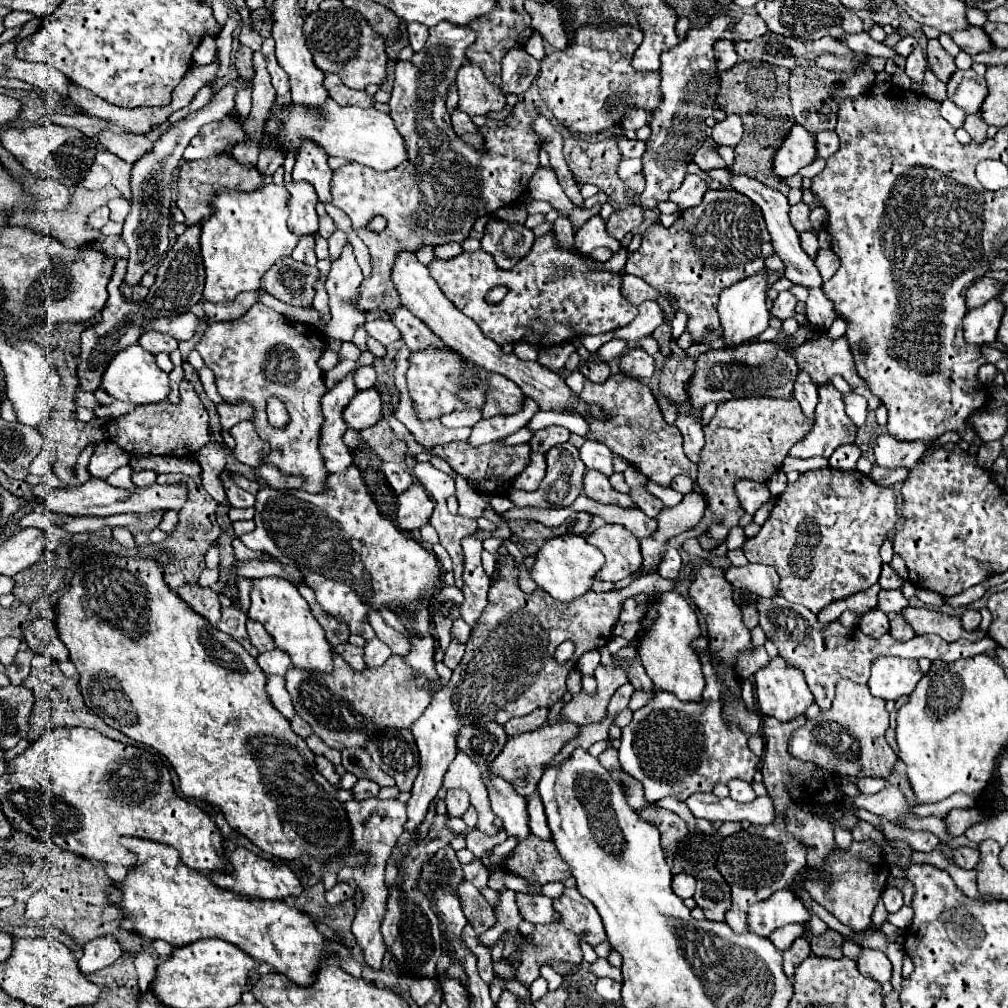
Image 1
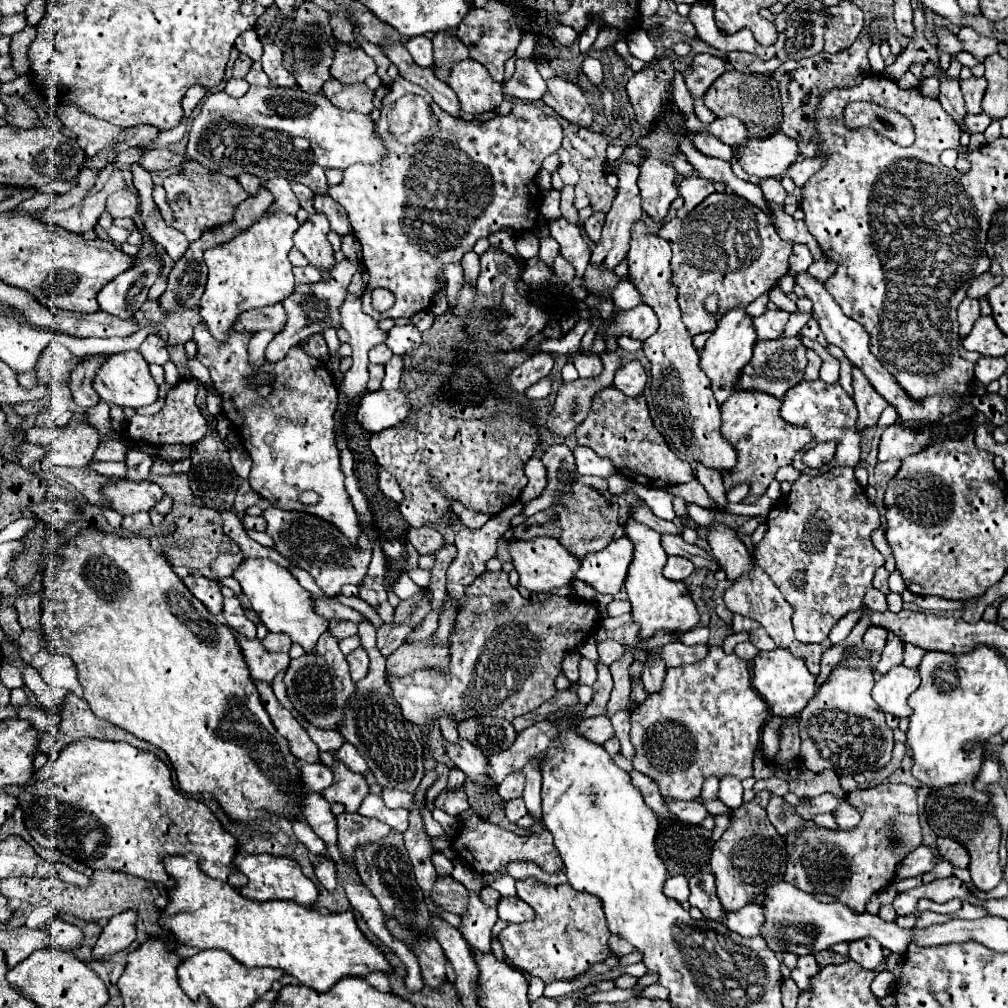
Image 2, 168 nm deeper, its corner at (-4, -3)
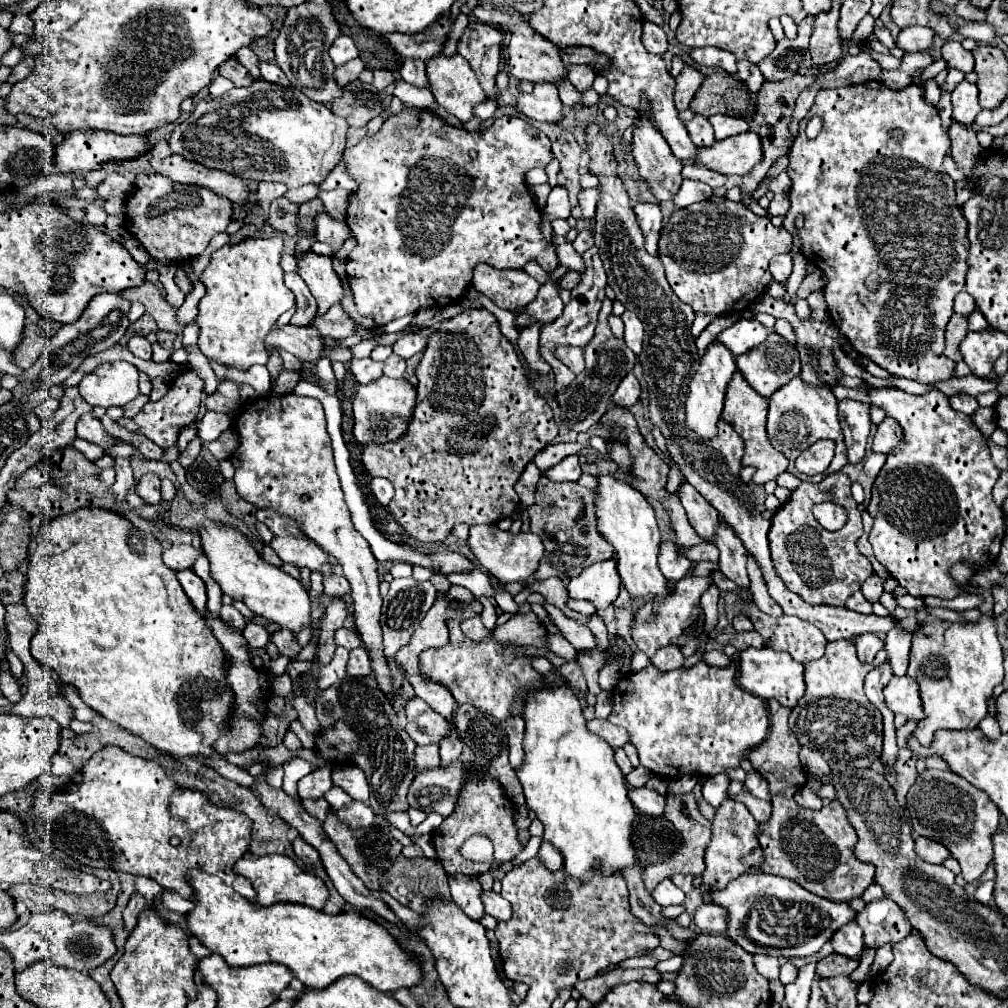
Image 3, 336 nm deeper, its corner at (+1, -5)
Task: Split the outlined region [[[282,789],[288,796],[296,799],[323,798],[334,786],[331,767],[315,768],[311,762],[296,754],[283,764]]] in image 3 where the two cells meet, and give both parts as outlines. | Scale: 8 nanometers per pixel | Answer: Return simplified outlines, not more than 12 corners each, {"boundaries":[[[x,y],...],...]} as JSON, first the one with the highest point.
{"boundaries":[[[296,754],[283,764],[282,789],[301,800],[298,782],[315,771],[311,762]],[[318,767],[298,782],[301,799],[323,798],[334,786],[331,767]]]}

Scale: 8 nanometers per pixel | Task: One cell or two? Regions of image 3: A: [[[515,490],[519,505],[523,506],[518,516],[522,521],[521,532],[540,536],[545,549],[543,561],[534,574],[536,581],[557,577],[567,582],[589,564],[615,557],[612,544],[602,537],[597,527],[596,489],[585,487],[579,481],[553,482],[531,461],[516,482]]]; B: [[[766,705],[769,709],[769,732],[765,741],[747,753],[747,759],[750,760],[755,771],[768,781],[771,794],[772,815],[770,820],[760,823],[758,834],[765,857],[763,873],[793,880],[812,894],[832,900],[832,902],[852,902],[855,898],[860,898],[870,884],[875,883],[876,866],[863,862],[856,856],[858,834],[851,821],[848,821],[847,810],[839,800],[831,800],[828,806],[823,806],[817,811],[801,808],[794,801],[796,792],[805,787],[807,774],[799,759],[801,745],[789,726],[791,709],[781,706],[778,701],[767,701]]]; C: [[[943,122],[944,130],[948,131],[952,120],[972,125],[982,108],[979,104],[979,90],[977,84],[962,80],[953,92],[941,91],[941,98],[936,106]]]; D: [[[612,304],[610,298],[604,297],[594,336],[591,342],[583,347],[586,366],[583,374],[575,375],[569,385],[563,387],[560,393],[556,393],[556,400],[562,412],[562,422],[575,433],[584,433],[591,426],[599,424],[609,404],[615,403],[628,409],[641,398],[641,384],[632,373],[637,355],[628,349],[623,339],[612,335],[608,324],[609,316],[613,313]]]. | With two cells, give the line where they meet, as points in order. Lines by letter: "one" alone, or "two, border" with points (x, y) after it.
A: two, border (542, 474), (535, 485), (534, 501), (523, 509)
B: one
C: two, border (951, 92), (952, 106), (952, 119)
D: two, border (631, 372), (618, 383), (612, 394), (613, 402)

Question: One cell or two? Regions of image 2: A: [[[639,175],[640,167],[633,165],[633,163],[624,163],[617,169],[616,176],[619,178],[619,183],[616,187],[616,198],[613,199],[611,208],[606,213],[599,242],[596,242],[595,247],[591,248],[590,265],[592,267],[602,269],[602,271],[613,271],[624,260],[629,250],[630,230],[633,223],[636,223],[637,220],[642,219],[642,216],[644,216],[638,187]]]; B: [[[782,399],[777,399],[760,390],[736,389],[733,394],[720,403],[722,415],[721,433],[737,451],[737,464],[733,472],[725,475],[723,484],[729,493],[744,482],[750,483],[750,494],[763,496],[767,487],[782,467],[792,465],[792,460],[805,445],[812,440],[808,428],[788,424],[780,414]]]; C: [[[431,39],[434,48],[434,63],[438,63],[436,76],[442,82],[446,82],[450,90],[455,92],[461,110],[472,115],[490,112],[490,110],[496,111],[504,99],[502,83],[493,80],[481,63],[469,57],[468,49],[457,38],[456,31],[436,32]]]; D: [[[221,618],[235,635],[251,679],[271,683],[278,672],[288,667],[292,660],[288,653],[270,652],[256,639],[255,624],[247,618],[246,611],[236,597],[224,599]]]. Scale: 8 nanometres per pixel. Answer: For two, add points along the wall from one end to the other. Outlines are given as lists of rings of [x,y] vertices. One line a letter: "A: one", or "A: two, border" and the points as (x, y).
A: one
B: one
C: two, border (470, 57), (455, 62), (449, 69), (446, 81)
D: two, border (230, 627), (241, 635), (255, 639)

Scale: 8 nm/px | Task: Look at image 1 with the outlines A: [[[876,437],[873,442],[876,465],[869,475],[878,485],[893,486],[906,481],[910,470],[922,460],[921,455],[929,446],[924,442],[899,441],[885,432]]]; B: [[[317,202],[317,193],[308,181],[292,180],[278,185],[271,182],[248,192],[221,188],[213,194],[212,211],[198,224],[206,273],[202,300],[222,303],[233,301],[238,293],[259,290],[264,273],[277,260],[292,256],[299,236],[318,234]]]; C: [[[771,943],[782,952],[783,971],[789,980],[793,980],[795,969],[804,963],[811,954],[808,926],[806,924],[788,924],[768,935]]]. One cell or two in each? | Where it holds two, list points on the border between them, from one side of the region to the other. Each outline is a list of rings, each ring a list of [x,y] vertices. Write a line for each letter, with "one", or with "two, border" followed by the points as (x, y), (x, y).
A: two, border (876, 464), (886, 468), (905, 466), (909, 470)
B: two, border (284, 184), (288, 195), (286, 200), (288, 210), (287, 226), (298, 236)
C: two, border (808, 936), (800, 935), (787, 948), (781, 951)

